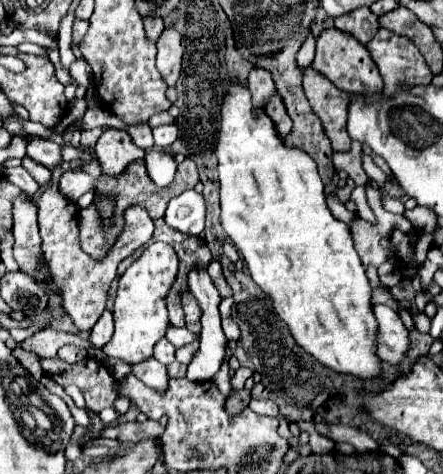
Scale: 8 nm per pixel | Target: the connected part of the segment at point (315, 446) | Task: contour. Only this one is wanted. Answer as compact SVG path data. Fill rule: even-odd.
M302 421L302 431L305 431L309 435L309 446L313 453L329 453L333 451L333 439L317 433L312 422Z

